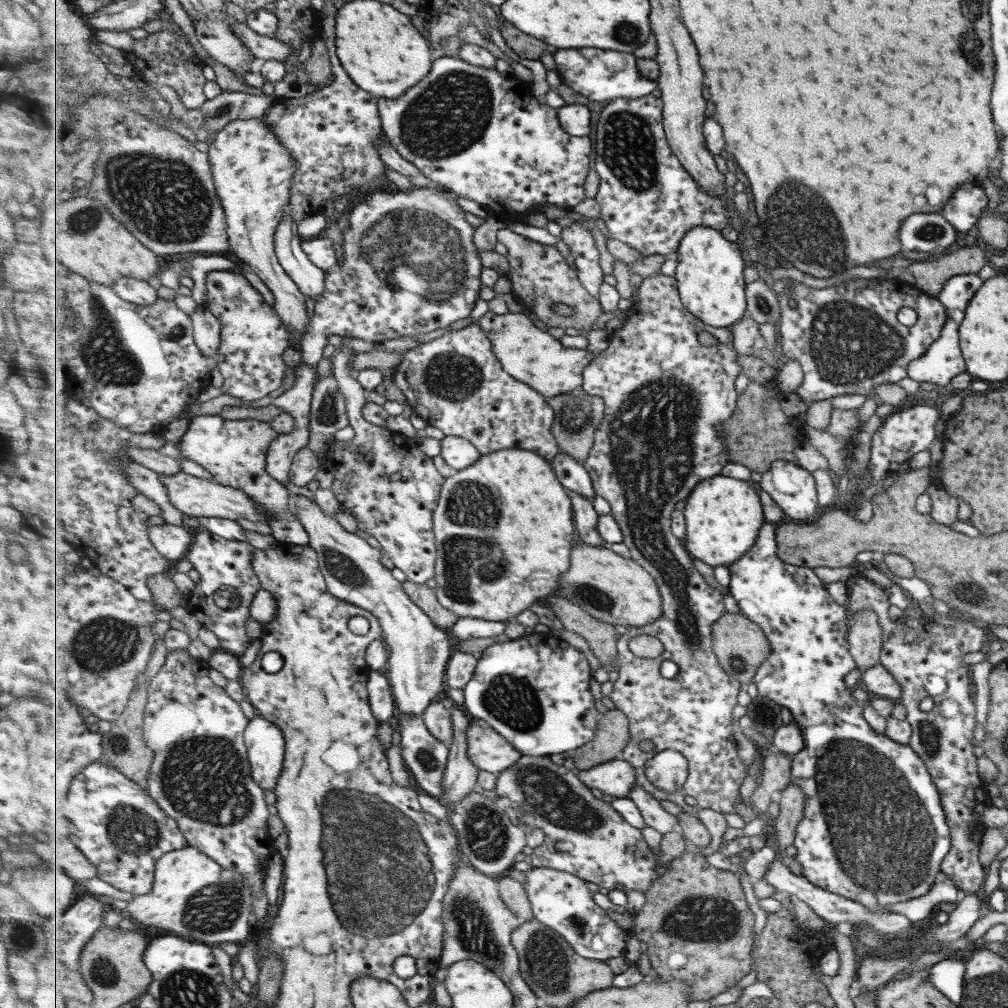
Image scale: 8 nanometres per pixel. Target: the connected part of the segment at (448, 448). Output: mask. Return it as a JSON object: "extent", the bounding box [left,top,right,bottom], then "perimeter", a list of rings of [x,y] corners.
{"extent":[441,436,481,471],"perimeter":[[[445,436],[442,439],[441,457],[452,471],[471,467],[481,457],[481,451],[472,443],[461,436]]]}

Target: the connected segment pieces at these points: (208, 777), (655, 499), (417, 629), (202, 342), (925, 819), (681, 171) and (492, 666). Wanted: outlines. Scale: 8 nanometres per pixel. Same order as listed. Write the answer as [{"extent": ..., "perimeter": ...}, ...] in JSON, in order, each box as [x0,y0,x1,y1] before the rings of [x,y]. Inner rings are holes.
[{"extent":[144,650,275,898],"perimeter":[[[173,650],[165,654],[165,661],[160,671],[151,679],[149,686],[149,702],[144,716],[144,737],[147,741],[149,748],[152,748],[156,753],[156,758],[153,761],[153,776],[149,776],[149,794],[161,804],[161,809],[172,816],[179,824],[181,830],[185,832],[187,840],[191,846],[199,848],[203,854],[213,857],[223,868],[241,872],[245,874],[245,878],[249,880],[251,888],[253,888],[253,896],[259,898],[263,894],[263,884],[265,884],[265,872],[267,872],[267,862],[269,858],[275,853],[275,838],[271,838],[267,822],[269,822],[269,814],[274,810],[265,802],[264,788],[257,783],[252,775],[252,764],[247,758],[248,746],[245,740],[245,731],[248,730],[249,718],[245,716],[245,712],[241,710],[239,701],[233,699],[228,693],[226,687],[217,686],[211,678],[209,678],[210,662],[202,659],[195,659],[191,656],[189,650]]]},{"extent":[582,274,747,815],"perimeter":[[[657,274],[652,277],[645,278],[637,290],[637,299],[633,302],[630,310],[626,313],[627,320],[623,329],[614,330],[610,332],[608,347],[593,359],[593,362],[589,363],[589,366],[584,370],[584,383],[582,388],[585,392],[591,394],[591,396],[601,397],[606,402],[606,413],[601,421],[599,432],[596,433],[594,439],[594,446],[592,454],[585,460],[585,468],[591,475],[596,495],[605,497],[612,506],[611,514],[617,520],[624,535],[624,544],[630,550],[632,554],[632,560],[635,560],[640,566],[647,569],[649,573],[653,575],[656,580],[656,584],[659,586],[661,595],[664,600],[664,615],[659,621],[651,625],[643,626],[640,628],[628,628],[626,633],[620,635],[618,640],[618,651],[620,655],[620,676],[613,682],[613,690],[609,694],[609,697],[614,702],[616,708],[621,709],[627,716],[630,722],[631,738],[629,738],[629,744],[625,747],[624,752],[620,756],[621,758],[631,762],[635,767],[635,775],[637,775],[638,785],[649,791],[659,801],[671,800],[681,808],[683,813],[691,813],[693,815],[699,815],[705,810],[710,810],[715,815],[729,814],[737,812],[737,804],[743,803],[741,798],[741,784],[743,780],[747,778],[747,766],[745,762],[741,760],[739,756],[739,750],[737,750],[737,740],[735,738],[735,726],[733,726],[733,708],[737,706],[737,700],[739,699],[739,690],[741,690],[741,683],[739,679],[732,678],[725,670],[724,666],[718,660],[715,644],[713,644],[713,624],[720,618],[723,618],[727,614],[725,611],[724,595],[715,588],[711,588],[705,578],[699,574],[699,570],[693,566],[692,554],[685,549],[684,543],[672,532],[672,518],[673,511],[677,508],[677,502],[681,500],[686,501],[689,495],[692,494],[693,489],[705,479],[713,478],[720,474],[720,472],[729,464],[729,452],[725,448],[725,434],[720,432],[723,423],[728,422],[736,412],[738,400],[740,395],[737,394],[737,388],[735,388],[735,382],[737,382],[737,376],[739,372],[743,370],[737,362],[739,352],[735,348],[735,336],[733,328],[716,328],[708,326],[701,321],[698,316],[695,316],[687,307],[685,307],[682,298],[680,297],[680,289],[677,286],[677,279],[675,276],[665,276],[665,274]],[[701,332],[709,332],[718,341],[716,346],[705,346],[701,342]],[[639,635],[649,635],[658,638],[663,642],[665,651],[658,658],[641,658],[636,655],[630,649],[630,640]],[[669,660],[675,663],[679,672],[673,679],[663,678],[659,668],[661,668],[661,662]],[[671,749],[676,750],[685,757],[690,765],[690,771],[688,774],[687,782],[684,784],[684,788],[674,793],[663,791],[661,787],[653,784],[652,780],[649,780],[645,768],[647,762],[651,760],[659,752]]]},{"extent":[293,496,454,716],"perimeter":[[[297,496],[293,506],[295,514],[303,524],[305,531],[310,537],[310,548],[316,550],[319,556],[321,573],[325,575],[328,592],[343,601],[355,604],[357,607],[364,608],[372,612],[379,618],[382,626],[383,637],[387,646],[390,648],[391,656],[389,658],[389,677],[393,687],[394,695],[398,704],[398,714],[405,716],[424,716],[424,712],[430,707],[429,704],[435,700],[435,696],[443,688],[443,674],[447,668],[447,662],[451,660],[451,654],[454,654],[449,642],[447,632],[439,630],[437,624],[405,591],[404,582],[399,582],[389,568],[383,566],[381,548],[366,537],[358,536],[357,533],[347,532],[333,516],[329,516],[316,501],[311,501],[305,496]]]},{"extent":[191,304,221,357],"perimeter":[[[204,304],[198,305],[191,315],[196,343],[208,357],[216,357],[220,347],[221,320]]]},{"extent":[729,520,951,905],"perimeter":[[[768,520],[760,531],[760,537],[752,551],[745,554],[737,563],[729,566],[731,572],[731,583],[729,594],[738,602],[739,612],[749,620],[756,622],[764,628],[765,634],[769,637],[772,644],[772,656],[758,669],[757,675],[753,678],[753,683],[757,686],[759,694],[768,696],[775,702],[786,707],[793,714],[793,719],[801,725],[805,737],[805,750],[792,757],[793,776],[791,785],[799,785],[804,788],[806,798],[806,810],[804,819],[801,820],[796,830],[796,844],[794,844],[794,859],[801,865],[801,875],[805,876],[809,882],[813,882],[819,888],[831,892],[831,894],[851,899],[859,904],[878,904],[890,905],[891,903],[903,902],[927,892],[931,892],[935,880],[940,876],[941,860],[947,855],[951,846],[950,830],[945,825],[944,812],[941,809],[939,801],[939,792],[927,772],[923,760],[913,752],[913,749],[907,744],[897,744],[885,734],[876,732],[864,718],[861,718],[861,706],[855,706],[855,700],[851,698],[849,690],[843,686],[843,678],[847,672],[853,670],[852,656],[847,652],[847,642],[845,642],[845,608],[835,604],[831,600],[828,591],[825,590],[821,580],[815,577],[813,570],[806,567],[797,567],[785,563],[779,556],[779,546],[777,540],[777,526]]]},{"extent":[594,96,732,258],"perimeter":[[[661,96],[617,98],[603,109],[596,125],[594,170],[600,176],[600,187],[595,197],[603,210],[602,220],[611,236],[635,248],[641,256],[661,254],[677,258],[681,240],[693,228],[709,226],[722,231],[732,226],[723,198],[705,193],[673,152],[664,128],[664,100]]]},{"extent":[463,632,600,757],"perimeter":[[[550,632],[524,634],[518,639],[511,638],[508,642],[496,642],[485,650],[479,660],[475,675],[464,688],[463,708],[472,718],[485,721],[508,741],[512,741],[513,746],[521,751],[523,755],[549,757],[551,754],[561,754],[561,752],[567,752],[567,750],[576,751],[577,748],[584,747],[588,742],[591,742],[595,738],[597,730],[599,730],[600,713],[597,710],[597,704],[595,704],[595,696],[591,692],[591,680],[593,680],[593,677],[592,665],[587,660],[587,656],[560,636],[556,637]]]}]

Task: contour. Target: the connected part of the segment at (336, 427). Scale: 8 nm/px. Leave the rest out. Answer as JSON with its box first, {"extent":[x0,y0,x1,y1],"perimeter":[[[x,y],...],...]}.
{"extent":[307,374,350,455],"perimeter":[[[328,374],[320,377],[317,383],[316,390],[311,399],[311,414],[309,414],[309,444],[307,447],[315,451],[318,455],[318,450],[324,443],[324,438],[332,440],[335,432],[344,430],[350,426],[349,414],[347,414],[347,398],[339,392],[339,382],[335,378],[335,374]]]}

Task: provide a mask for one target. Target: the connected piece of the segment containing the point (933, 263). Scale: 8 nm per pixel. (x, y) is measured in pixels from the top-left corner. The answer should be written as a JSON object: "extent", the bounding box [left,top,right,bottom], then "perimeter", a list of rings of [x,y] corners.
{"extent":[902,245,990,297],"perimeter":[[[974,245],[965,246],[965,248],[961,248],[961,250],[957,250],[957,252],[949,254],[949,256],[943,256],[943,258],[939,258],[939,260],[931,258],[911,263],[902,270],[906,270],[911,273],[915,280],[914,286],[916,286],[920,291],[923,291],[926,295],[936,297],[941,288],[943,288],[945,280],[951,278],[951,276],[959,276],[960,274],[977,274],[979,269],[983,268],[985,264],[987,265],[990,263],[985,260],[983,250]]]}

